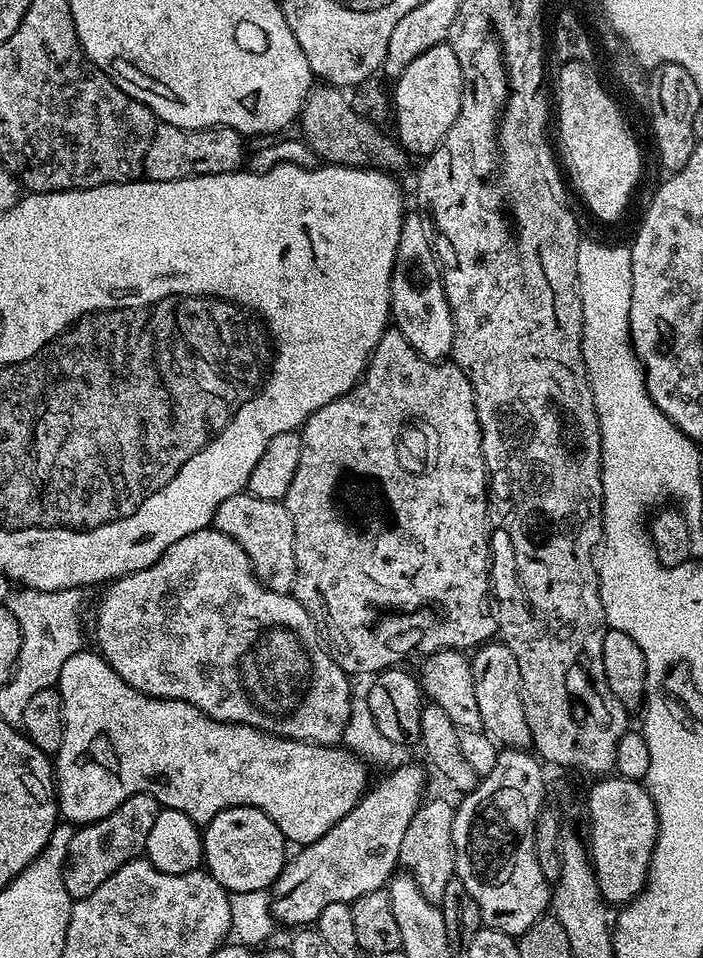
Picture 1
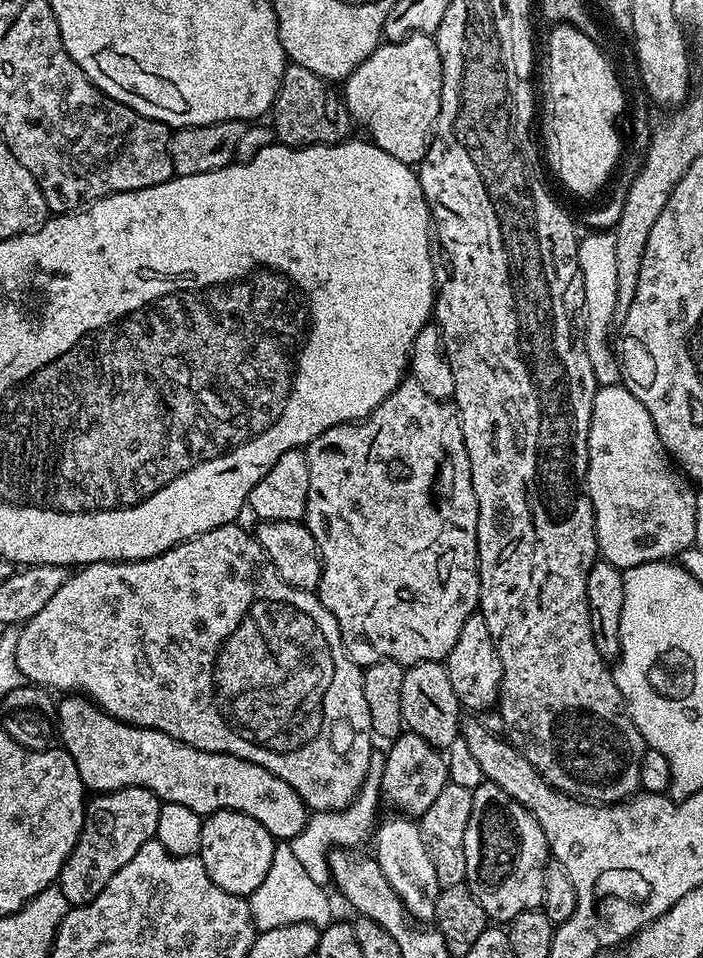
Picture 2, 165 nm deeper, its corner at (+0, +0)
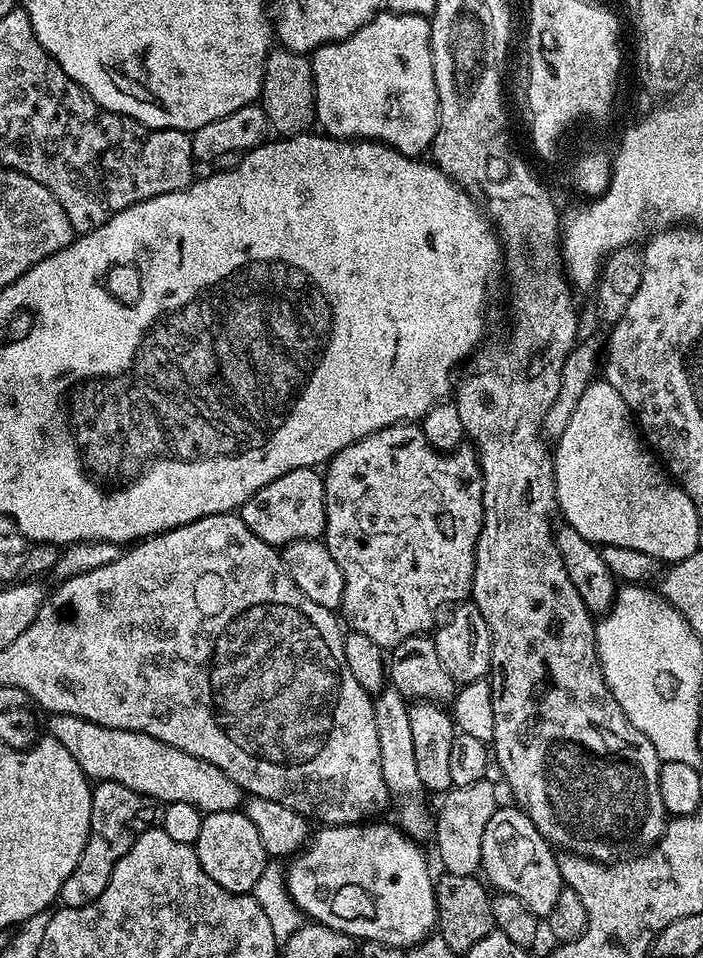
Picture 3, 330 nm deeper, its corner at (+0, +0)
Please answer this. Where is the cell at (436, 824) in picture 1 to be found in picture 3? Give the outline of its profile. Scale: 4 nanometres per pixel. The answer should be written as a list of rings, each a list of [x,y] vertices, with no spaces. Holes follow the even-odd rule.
[[[485,778],[465,788],[453,786],[443,793],[440,813],[437,811],[434,816],[434,841],[444,872],[476,876],[481,871],[482,834],[486,834],[486,822],[490,822],[498,807],[496,788],[490,781]]]

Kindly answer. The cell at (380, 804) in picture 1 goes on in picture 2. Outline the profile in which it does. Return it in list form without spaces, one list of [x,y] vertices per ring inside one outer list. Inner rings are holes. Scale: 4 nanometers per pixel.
[[[409,730],[401,732],[387,748],[388,756],[383,757],[384,773],[380,779],[383,799],[387,803],[389,800],[396,807],[393,809],[397,813],[409,818],[419,818],[426,810],[430,810],[434,798],[438,798],[438,794],[442,794],[442,790],[450,782],[445,753]]]

